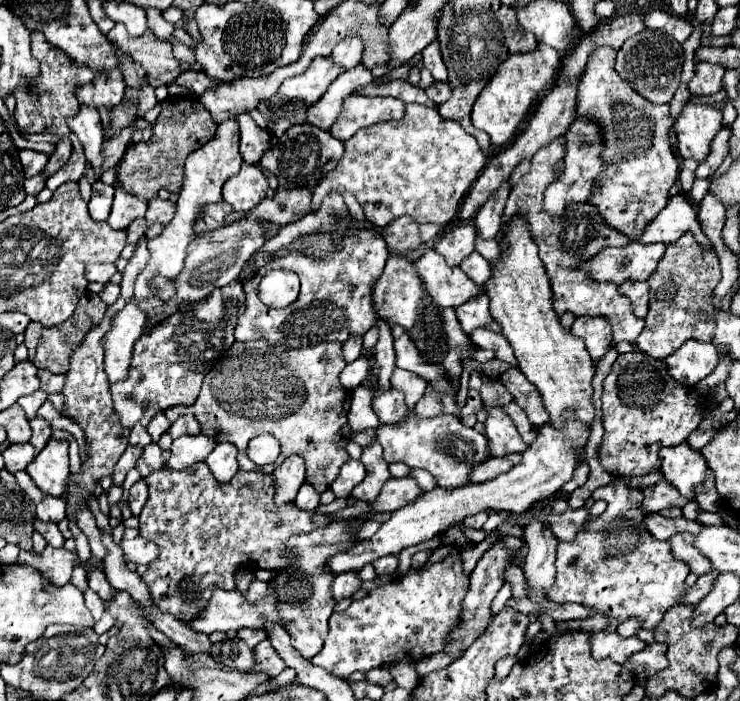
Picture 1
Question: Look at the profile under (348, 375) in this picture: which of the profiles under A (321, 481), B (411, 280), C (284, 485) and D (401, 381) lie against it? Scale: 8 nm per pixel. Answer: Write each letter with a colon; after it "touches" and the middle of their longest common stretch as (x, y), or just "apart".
A: touches (340, 380)
B: apart
C: apart
D: apart

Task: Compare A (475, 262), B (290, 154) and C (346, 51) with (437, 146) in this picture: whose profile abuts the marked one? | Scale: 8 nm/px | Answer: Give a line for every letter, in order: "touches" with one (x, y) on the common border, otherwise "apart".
A: apart
B: touches (343, 153)
C: apart

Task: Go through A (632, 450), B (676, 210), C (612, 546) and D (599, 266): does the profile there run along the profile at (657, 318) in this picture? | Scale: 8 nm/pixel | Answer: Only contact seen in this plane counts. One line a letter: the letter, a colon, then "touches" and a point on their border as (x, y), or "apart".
A: touches (651, 356)
B: touches (696, 238)
C: apart
D: touches (657, 263)

